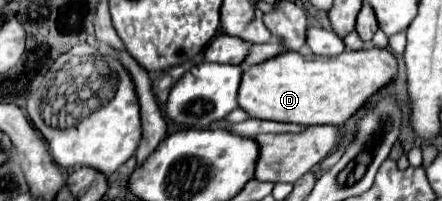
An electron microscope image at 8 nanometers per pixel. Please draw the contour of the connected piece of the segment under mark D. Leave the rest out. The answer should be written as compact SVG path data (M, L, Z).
M359 49L359 51L343 51L337 57L321 57L321 55L305 55L299 51L281 51L273 59L267 59L253 67L243 67L243 81L239 87L239 107L247 109L249 117L259 117L267 121L283 121L297 125L345 125L365 103L383 87L387 87L397 77L399 65L391 49Z

